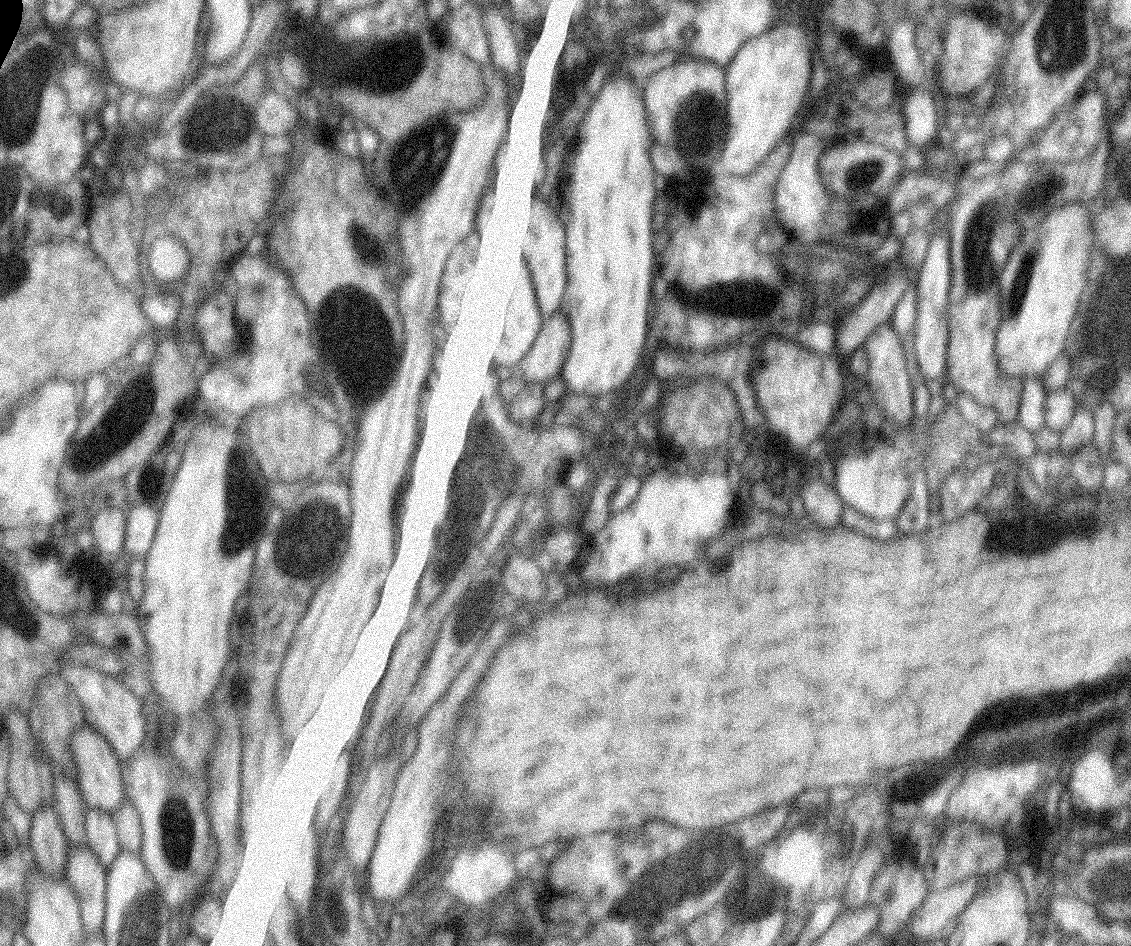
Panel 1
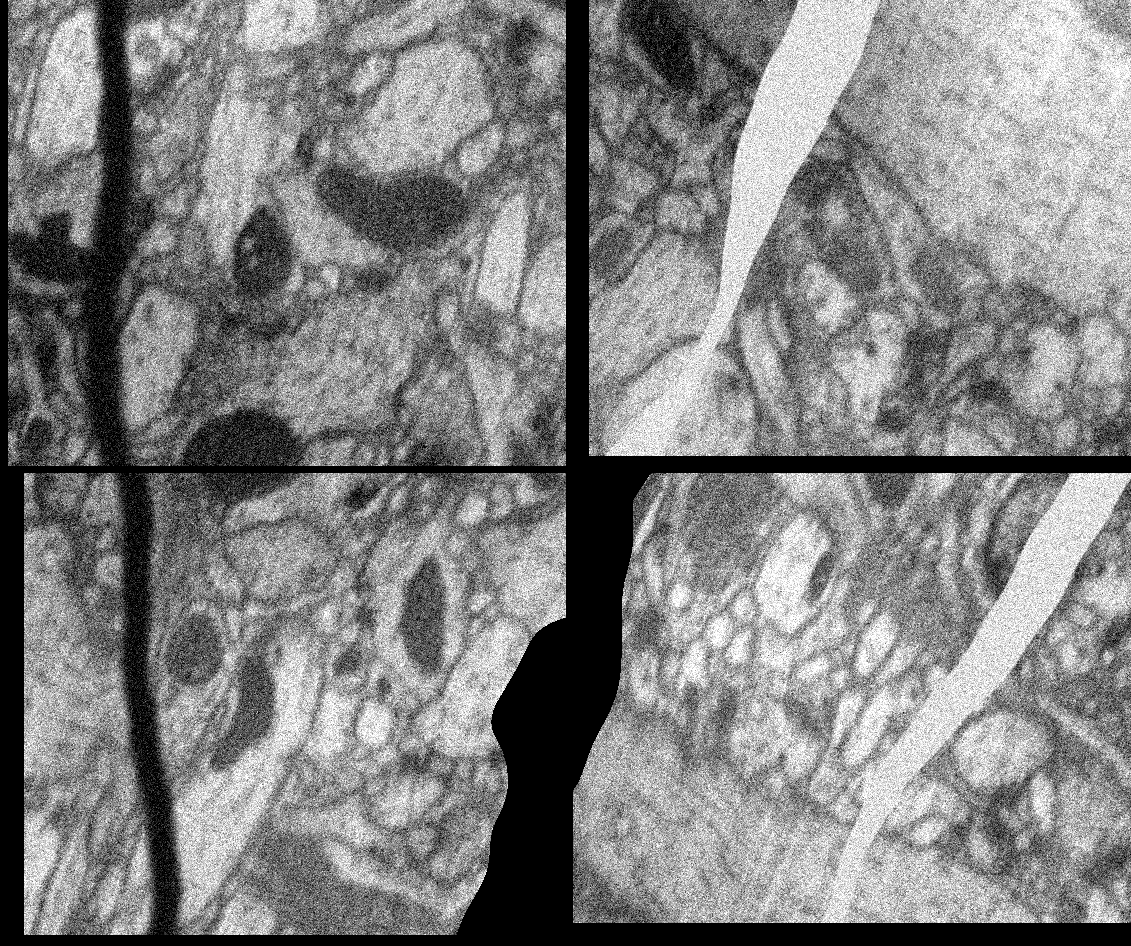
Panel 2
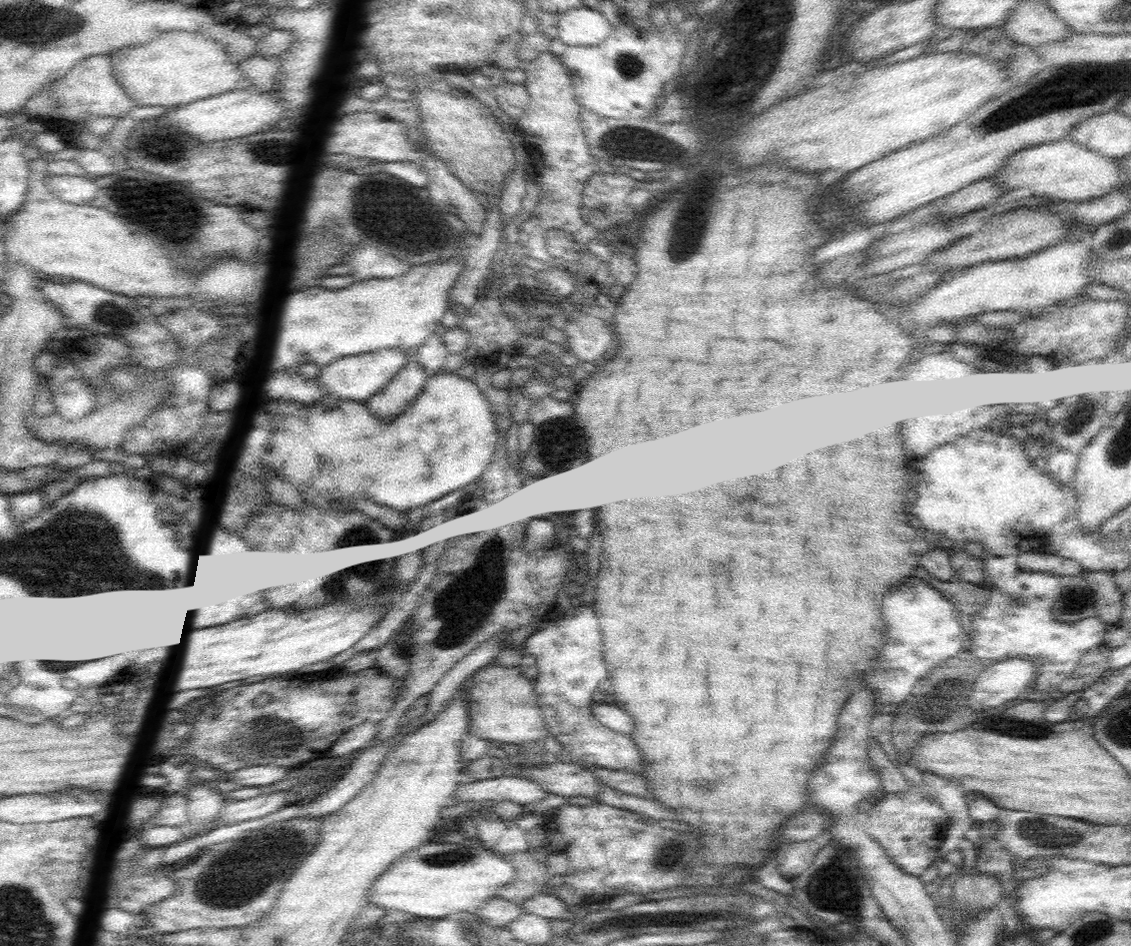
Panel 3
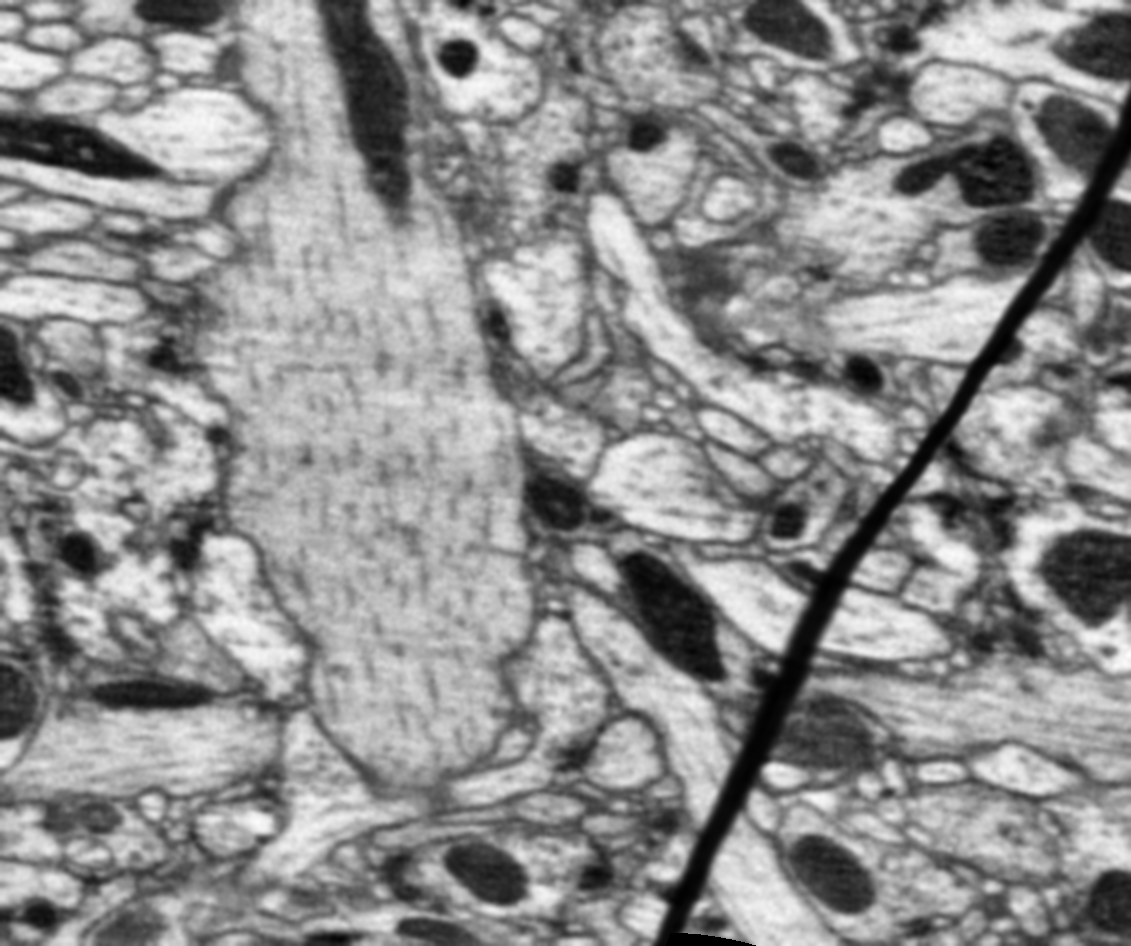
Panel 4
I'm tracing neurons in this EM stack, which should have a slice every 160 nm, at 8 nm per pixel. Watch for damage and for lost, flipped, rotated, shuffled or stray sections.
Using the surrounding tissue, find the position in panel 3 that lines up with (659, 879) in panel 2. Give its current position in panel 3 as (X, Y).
(755, 911)

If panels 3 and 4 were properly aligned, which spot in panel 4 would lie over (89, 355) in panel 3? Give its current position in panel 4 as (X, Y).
(1047, 383)

